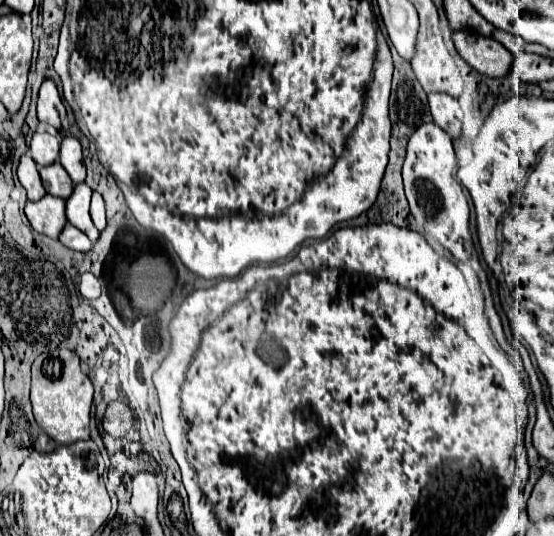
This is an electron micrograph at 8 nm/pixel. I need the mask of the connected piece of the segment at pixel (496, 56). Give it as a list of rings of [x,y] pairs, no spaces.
[[[459,30],[453,34],[453,42],[461,58],[479,74],[485,74],[489,78],[501,78],[511,72],[515,56],[497,40],[479,36],[475,32]]]

